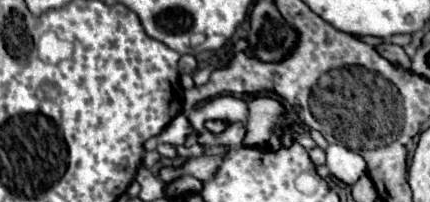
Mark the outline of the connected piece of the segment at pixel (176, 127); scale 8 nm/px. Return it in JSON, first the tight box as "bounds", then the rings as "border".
{"bounds":[144,115,189,151],"border":[[[177,115],[158,136],[152,137],[144,144],[148,151],[156,150],[159,143],[169,143],[169,145],[183,145],[185,137],[189,135],[189,121],[185,115]]]}

